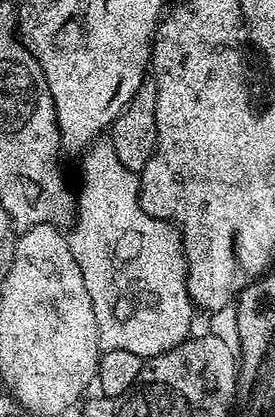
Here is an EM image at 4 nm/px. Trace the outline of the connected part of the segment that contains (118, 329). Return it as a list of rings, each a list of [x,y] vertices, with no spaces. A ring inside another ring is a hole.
[[[105,134],[91,145],[83,153],[80,168],[84,173],[80,176],[80,192],[78,188],[78,199],[76,201],[76,218],[70,228],[70,243],[74,262],[78,262],[78,270],[82,270],[82,282],[86,282],[86,294],[90,294],[90,303],[94,305],[94,319],[98,322],[98,338],[103,351],[130,350],[130,354],[138,354],[142,358],[157,356],[166,350],[174,350],[184,340],[193,335],[192,312],[194,305],[188,293],[188,259],[184,257],[184,239],[180,236],[180,230],[169,220],[154,218],[142,208],[140,201],[140,177],[130,166],[122,166],[118,158],[118,150],[114,150],[114,142],[111,135]]]

